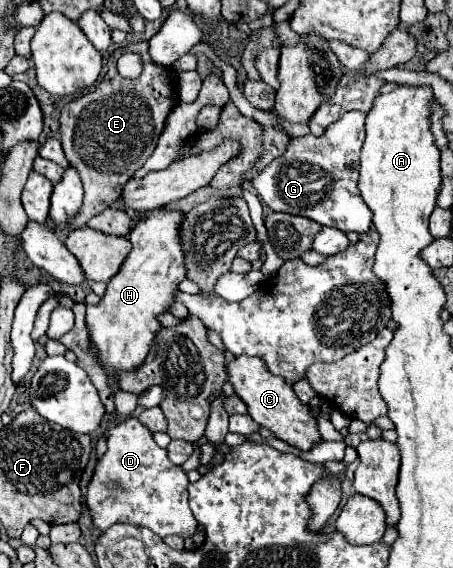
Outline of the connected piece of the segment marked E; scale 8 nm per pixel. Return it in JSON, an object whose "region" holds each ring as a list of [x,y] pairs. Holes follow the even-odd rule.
{"region":[[[148,42],[120,46],[110,54],[108,74],[96,86],[96,90],[68,102],[62,108],[60,142],[70,166],[80,174],[80,180],[86,186],[84,206],[70,224],[70,232],[74,228],[86,226],[94,214],[118,200],[122,196],[122,186],[152,156],[164,130],[164,122],[178,104],[178,88],[172,88],[172,84],[164,80],[168,72],[172,72],[172,68],[160,68],[158,64],[152,64],[152,58],[148,56]],[[124,52],[136,52],[142,56],[144,74],[140,78],[128,80],[118,74],[116,62]]]}

